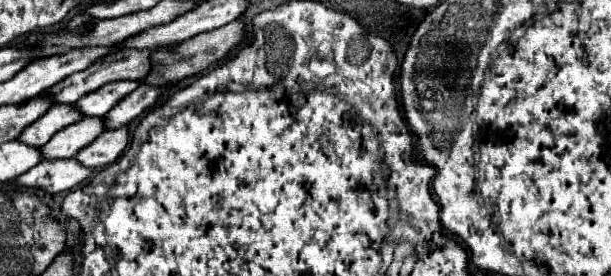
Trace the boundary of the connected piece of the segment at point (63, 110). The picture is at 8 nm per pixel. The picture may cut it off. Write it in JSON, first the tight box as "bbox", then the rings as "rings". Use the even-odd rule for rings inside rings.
{"bbox":[18,104,82,146],"rings":[[[62,104],[62,106],[52,106],[42,118],[32,122],[18,140],[26,142],[28,146],[44,146],[58,130],[82,120],[82,112],[78,110],[76,104]]]}

